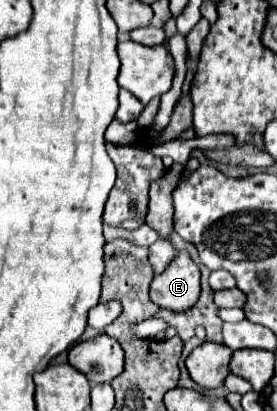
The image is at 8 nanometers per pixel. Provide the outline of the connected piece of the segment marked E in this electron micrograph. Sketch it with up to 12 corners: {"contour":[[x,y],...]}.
{"contour":[[187,251],[151,281],[151,301],[185,311],[197,303],[199,267]]}

